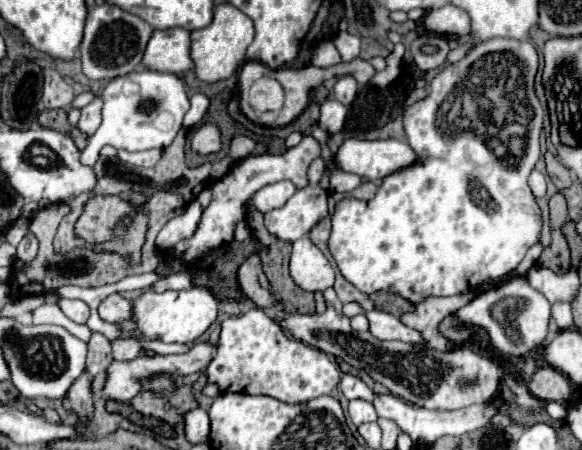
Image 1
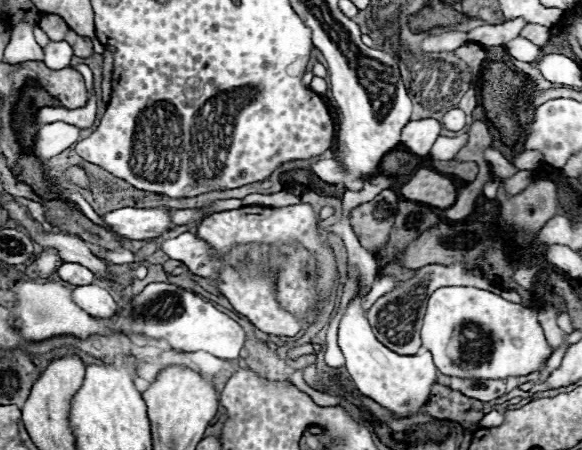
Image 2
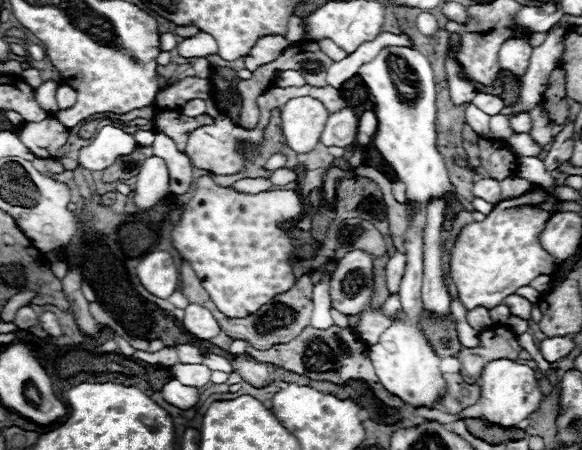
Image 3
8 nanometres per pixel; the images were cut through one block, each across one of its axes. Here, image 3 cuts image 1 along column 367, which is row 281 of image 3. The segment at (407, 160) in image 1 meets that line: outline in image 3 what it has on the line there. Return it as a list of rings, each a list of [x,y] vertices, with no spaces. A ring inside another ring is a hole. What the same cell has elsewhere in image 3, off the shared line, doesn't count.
[[[152,250],[142,256],[140,264],[136,266],[136,276],[140,278],[142,286],[158,298],[168,298],[178,288],[174,258],[164,250]]]

